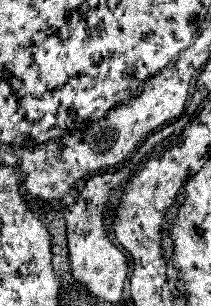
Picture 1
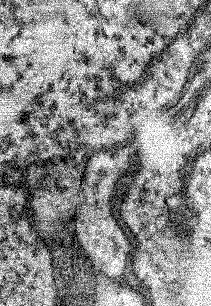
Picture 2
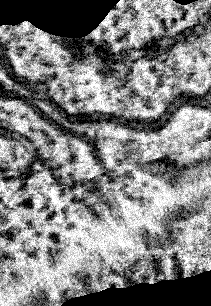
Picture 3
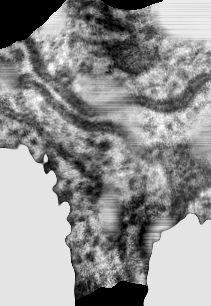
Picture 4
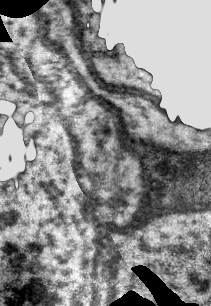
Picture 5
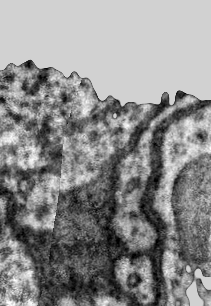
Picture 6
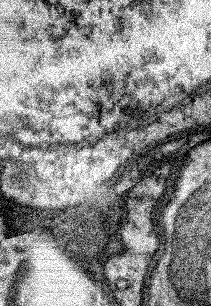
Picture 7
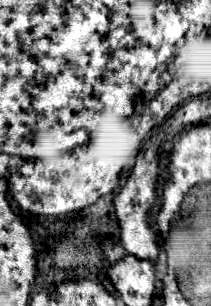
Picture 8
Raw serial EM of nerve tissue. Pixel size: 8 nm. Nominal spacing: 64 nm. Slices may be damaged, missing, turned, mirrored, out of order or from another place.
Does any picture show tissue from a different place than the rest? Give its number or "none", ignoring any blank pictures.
none

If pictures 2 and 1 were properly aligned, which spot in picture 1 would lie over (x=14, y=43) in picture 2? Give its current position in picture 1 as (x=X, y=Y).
(x=22, y=18)

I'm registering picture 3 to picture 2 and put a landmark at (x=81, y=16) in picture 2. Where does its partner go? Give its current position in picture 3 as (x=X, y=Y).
(x=10, y=210)

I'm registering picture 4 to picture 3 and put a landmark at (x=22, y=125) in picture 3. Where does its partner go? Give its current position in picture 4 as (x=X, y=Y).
(x=43, y=118)

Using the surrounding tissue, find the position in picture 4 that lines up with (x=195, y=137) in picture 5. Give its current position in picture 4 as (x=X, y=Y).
(x=192, y=113)

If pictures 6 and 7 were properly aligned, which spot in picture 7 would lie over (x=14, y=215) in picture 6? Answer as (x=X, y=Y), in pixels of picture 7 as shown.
(x=2, y=180)

